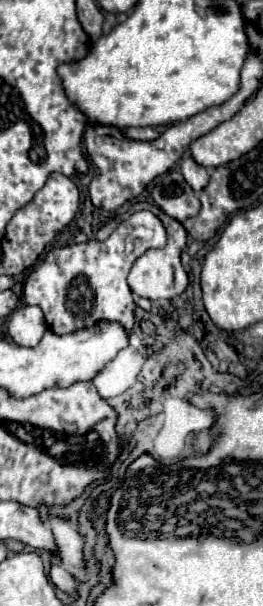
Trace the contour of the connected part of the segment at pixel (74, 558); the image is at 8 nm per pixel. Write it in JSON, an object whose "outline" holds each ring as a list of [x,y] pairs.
{"outline":[[[56,515],[50,517],[50,529],[54,531],[56,545],[60,547],[61,565],[64,566],[75,578],[83,581],[87,578],[84,569],[84,539],[78,535],[76,525],[72,521],[58,519]]]}

